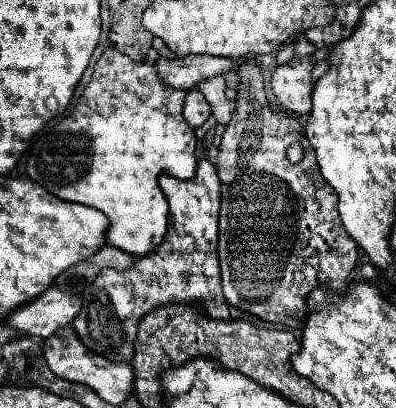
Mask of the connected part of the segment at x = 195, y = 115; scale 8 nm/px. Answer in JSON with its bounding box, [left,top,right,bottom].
[183,89,211,129]

